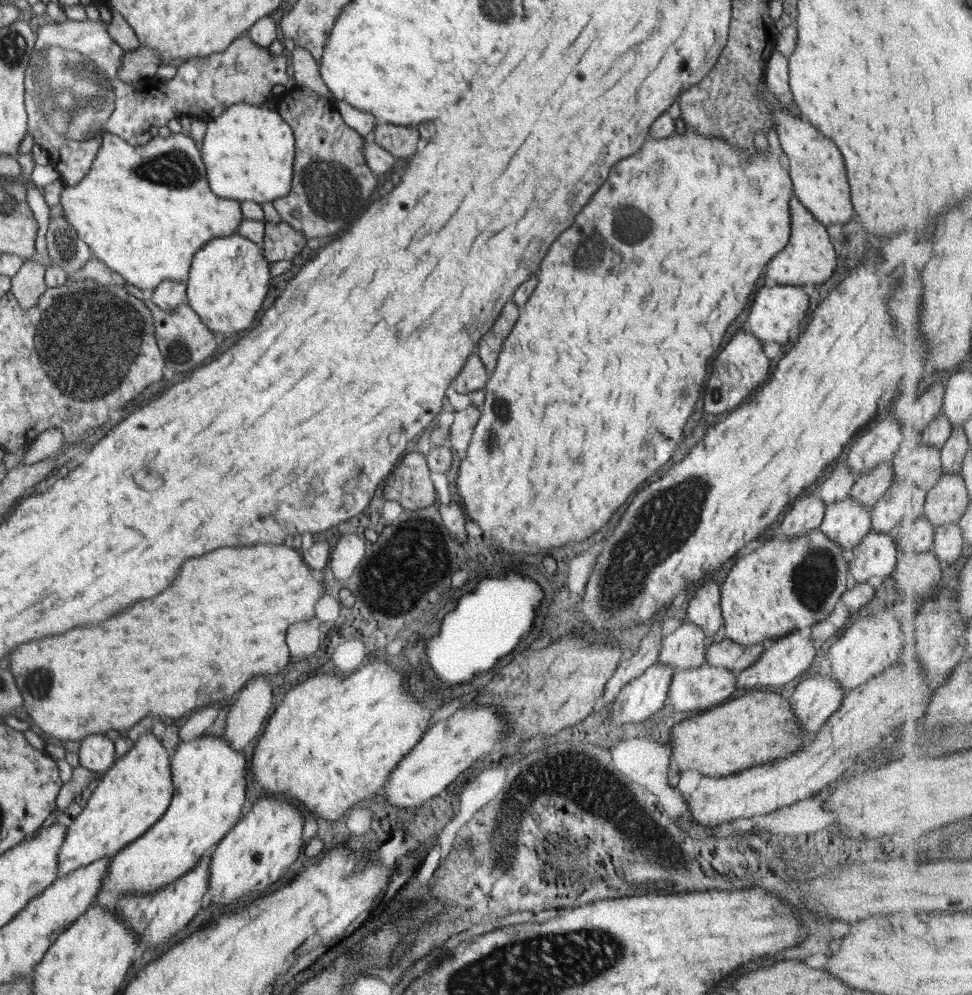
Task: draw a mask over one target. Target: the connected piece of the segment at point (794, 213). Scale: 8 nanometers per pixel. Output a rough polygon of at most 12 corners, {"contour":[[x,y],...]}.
{"contour":[[792,196],[777,285],[823,284],[836,268],[826,227]]}

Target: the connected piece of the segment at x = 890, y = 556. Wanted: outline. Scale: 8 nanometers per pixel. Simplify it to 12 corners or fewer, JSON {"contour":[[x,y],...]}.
{"contour":[[869,532],[849,553],[856,583],[890,576],[893,534]]}

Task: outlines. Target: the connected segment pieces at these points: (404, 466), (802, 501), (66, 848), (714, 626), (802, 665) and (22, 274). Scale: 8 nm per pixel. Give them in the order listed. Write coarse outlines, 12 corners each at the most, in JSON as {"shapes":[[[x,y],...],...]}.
{"shapes":[[[422,453],[404,455],[387,476],[384,498],[408,510],[438,497]],[[800,496],[779,533],[797,538],[819,527],[826,504]],[[145,732],[69,820],[57,876],[114,857],[174,796]],[[704,579],[688,603],[686,621],[711,640],[720,630],[716,580]],[[807,631],[775,639],[736,688],[781,686],[802,676],[818,645]],[[24,260],[10,292],[22,307],[36,306],[49,287],[46,266]]]}

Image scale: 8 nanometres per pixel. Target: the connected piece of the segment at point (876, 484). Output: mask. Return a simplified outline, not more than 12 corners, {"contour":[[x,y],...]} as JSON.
{"contour":[[889,460],[858,476],[849,496],[872,508],[893,483]]}

